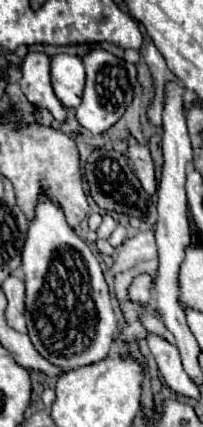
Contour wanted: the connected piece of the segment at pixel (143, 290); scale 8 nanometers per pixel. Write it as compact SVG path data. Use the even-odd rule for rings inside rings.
M141 274L133 280L129 288L129 298L137 300L141 304L147 304L151 300L151 278L147 274Z

